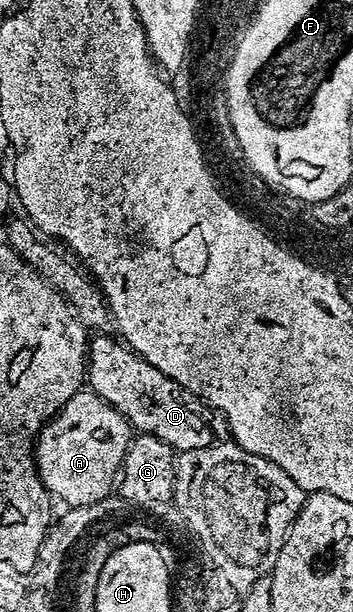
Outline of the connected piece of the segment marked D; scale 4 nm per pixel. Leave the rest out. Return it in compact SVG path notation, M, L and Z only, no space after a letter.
M95 335L88 340L85 381L91 392L117 410L136 434L153 435L179 453L216 444L217 417L213 410L114 336Z

